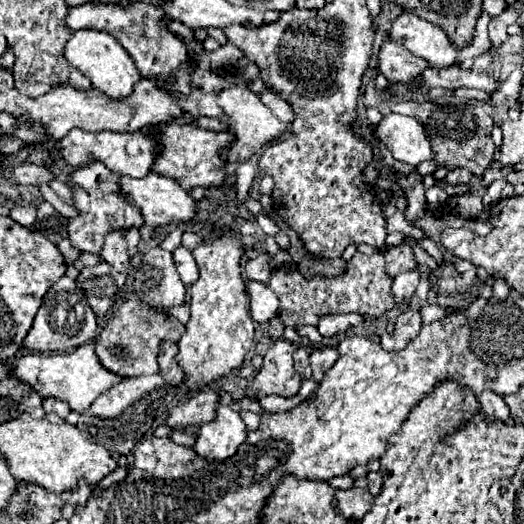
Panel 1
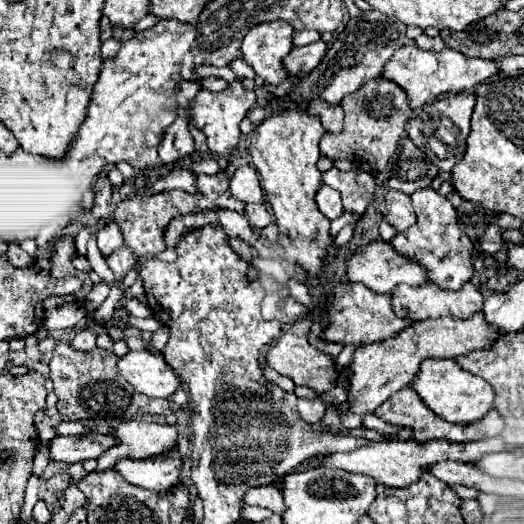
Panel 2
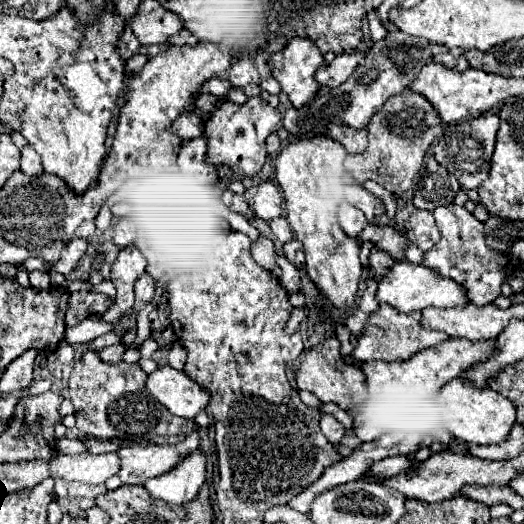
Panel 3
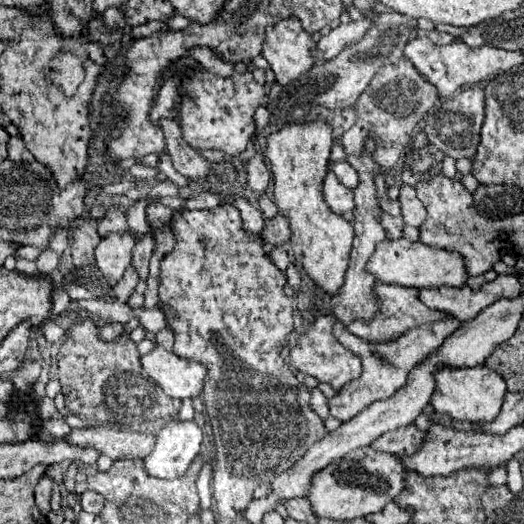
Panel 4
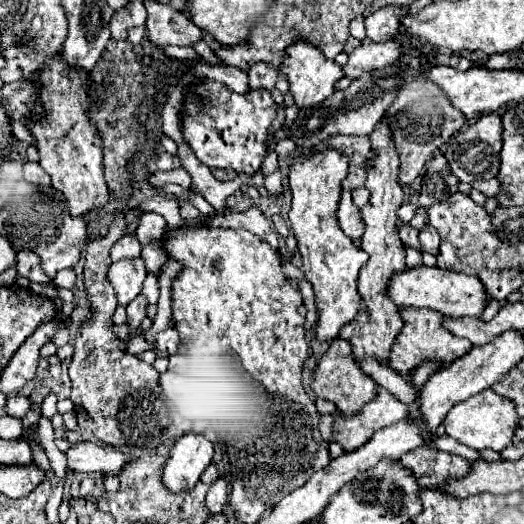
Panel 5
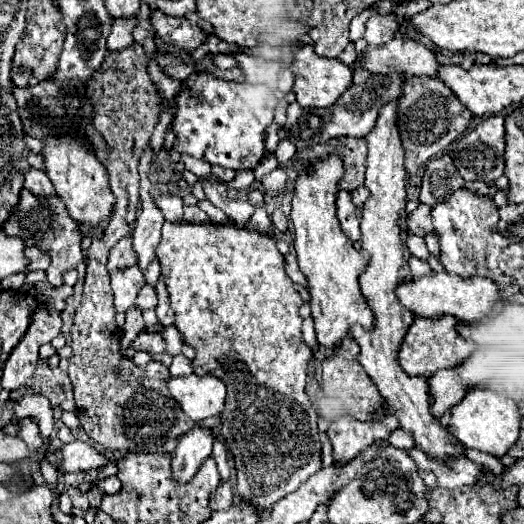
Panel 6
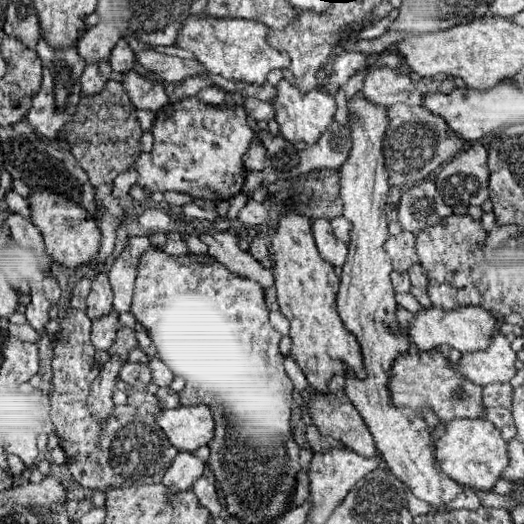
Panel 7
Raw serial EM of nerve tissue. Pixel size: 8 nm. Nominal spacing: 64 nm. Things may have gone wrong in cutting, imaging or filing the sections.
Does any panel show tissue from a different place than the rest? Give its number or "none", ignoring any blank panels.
none

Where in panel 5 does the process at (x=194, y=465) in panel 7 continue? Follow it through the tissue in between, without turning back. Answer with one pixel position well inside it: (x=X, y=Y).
(x=193, y=452)

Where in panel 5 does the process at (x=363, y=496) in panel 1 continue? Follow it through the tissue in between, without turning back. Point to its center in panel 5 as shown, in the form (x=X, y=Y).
(x=166, y=26)

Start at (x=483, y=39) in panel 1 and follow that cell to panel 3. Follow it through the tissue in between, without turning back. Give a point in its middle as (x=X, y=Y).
(x=139, y=463)

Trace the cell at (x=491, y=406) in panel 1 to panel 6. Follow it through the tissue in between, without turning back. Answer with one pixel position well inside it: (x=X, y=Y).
(x=37, y=182)

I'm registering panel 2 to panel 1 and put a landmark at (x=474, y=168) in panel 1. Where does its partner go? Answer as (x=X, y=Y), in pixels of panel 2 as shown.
(x=66, y=358)

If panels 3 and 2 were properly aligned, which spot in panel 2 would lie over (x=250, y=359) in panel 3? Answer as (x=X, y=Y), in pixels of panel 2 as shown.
(x=229, y=341)

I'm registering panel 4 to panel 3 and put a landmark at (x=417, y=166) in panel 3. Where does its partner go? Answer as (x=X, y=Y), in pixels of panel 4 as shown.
(x=402, y=141)

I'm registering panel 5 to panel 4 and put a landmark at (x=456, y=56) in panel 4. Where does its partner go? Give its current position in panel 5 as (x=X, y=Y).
(x=472, y=82)

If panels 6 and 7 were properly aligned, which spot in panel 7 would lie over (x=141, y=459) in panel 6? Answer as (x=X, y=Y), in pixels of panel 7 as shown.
(x=124, y=493)

